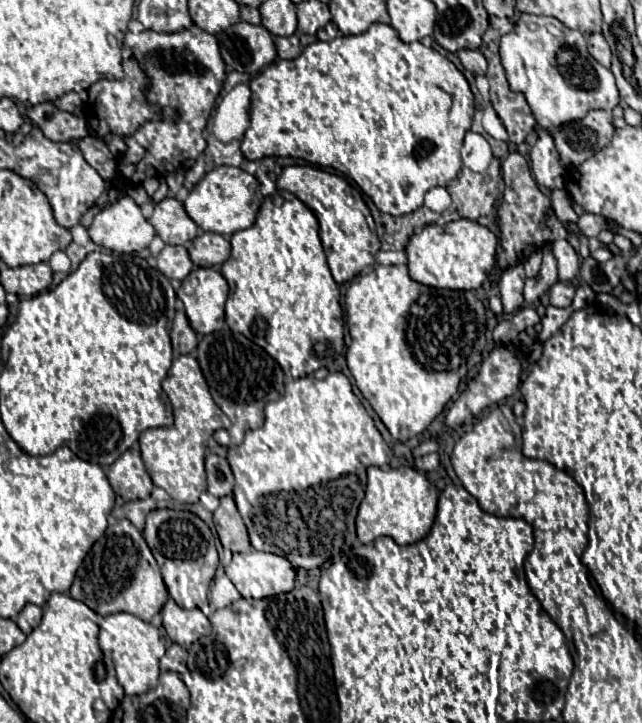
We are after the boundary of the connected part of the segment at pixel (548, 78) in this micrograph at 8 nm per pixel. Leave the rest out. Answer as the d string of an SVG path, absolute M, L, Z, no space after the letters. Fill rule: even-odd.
M522 14L518 18L514 30L508 32L506 36L502 36L500 56L502 56L502 64L506 68L506 74L508 74L510 88L514 92L524 94L524 98L526 98L528 106L532 108L536 122L542 130L558 130L560 126L564 126L568 122L582 120L590 110L612 110L620 102L618 90L614 84L614 74L590 56L584 34L578 30L566 28L560 20L556 20L552 16Z

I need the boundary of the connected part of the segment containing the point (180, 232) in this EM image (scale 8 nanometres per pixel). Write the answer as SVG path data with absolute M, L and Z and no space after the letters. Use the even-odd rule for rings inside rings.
M164 198L154 206L150 224L166 244L186 244L200 232L196 222L186 214L184 204L176 198Z

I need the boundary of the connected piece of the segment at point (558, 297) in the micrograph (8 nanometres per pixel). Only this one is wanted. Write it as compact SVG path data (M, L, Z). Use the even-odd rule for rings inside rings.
M556 282L552 288L550 288L550 304L552 306L558 306L558 308L568 308L572 304L572 298L574 298L574 284L568 284L568 282Z

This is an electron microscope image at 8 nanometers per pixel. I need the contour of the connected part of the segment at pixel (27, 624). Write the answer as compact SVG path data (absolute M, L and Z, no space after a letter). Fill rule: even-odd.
M26 604L26 606L22 608L22 612L18 614L16 624L20 626L20 630L22 630L24 634L30 634L30 632L38 626L40 620L42 620L42 608L36 606L36 604Z

